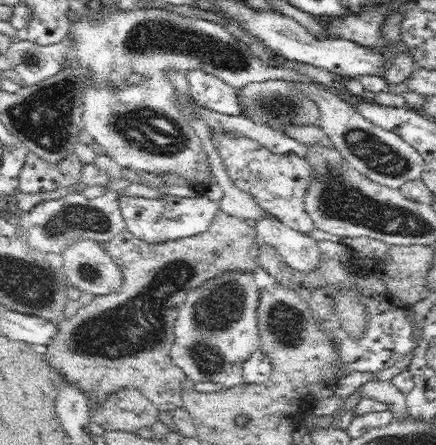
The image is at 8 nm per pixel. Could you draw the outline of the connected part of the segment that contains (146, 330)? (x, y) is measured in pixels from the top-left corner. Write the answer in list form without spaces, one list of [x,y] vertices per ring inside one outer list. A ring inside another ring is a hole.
[[[222,210],[215,214],[213,225],[213,229],[203,233],[158,244],[141,241],[125,229],[104,244],[107,255],[121,268],[124,279],[121,287],[111,294],[98,295],[89,305],[80,306],[71,319],[59,320],[55,340],[45,346],[45,360],[51,369],[58,369],[63,379],[83,391],[92,407],[102,404],[109,394],[123,389],[141,391],[159,412],[177,409],[183,403],[181,382],[187,377],[183,370],[173,364],[170,357],[179,308],[191,290],[201,287],[216,275],[226,271],[252,272],[259,266],[257,258],[249,256],[249,249],[261,245],[253,226],[249,226],[243,218],[231,216]],[[219,217],[225,217],[225,235],[217,229]]]

